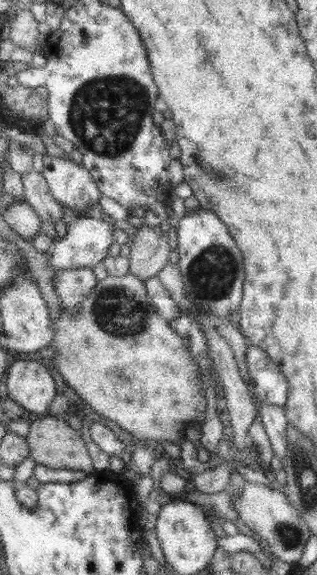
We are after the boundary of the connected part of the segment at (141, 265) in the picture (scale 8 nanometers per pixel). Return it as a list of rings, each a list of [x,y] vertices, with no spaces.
[[[147,227],[138,229],[130,246],[130,273],[139,279],[155,277],[169,263],[171,245],[167,241],[165,227]]]

